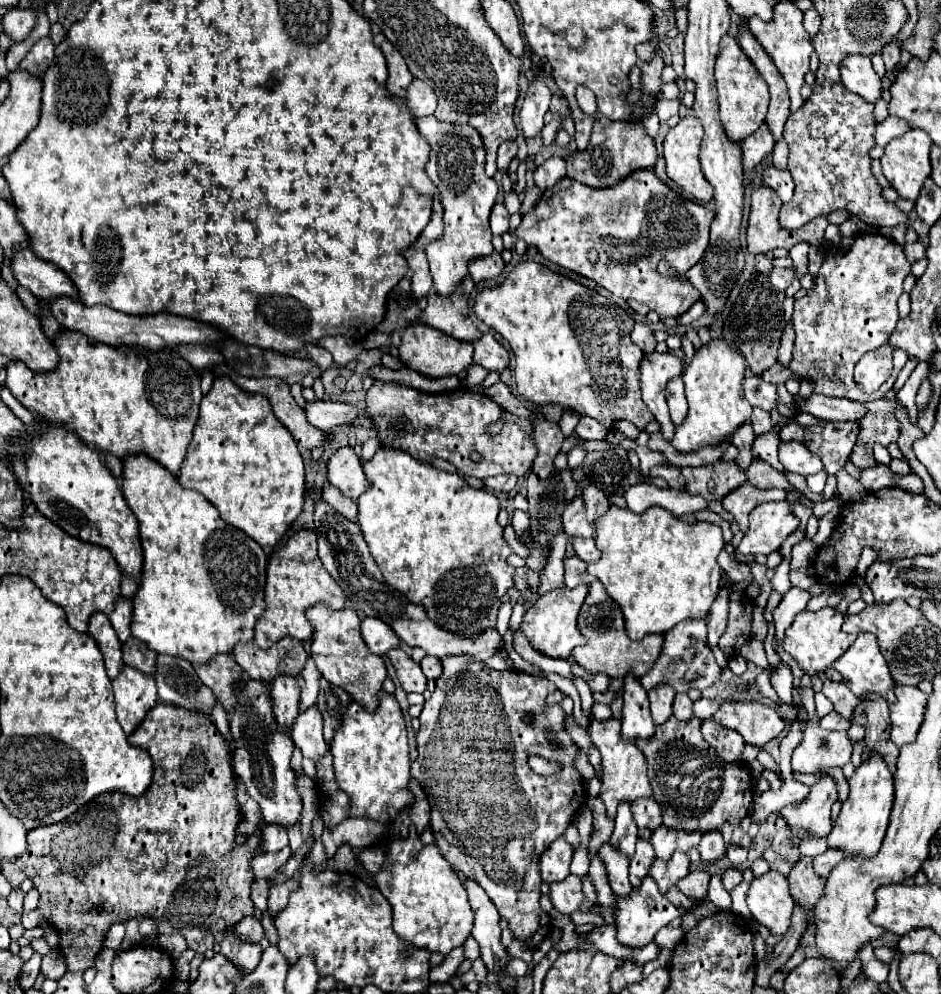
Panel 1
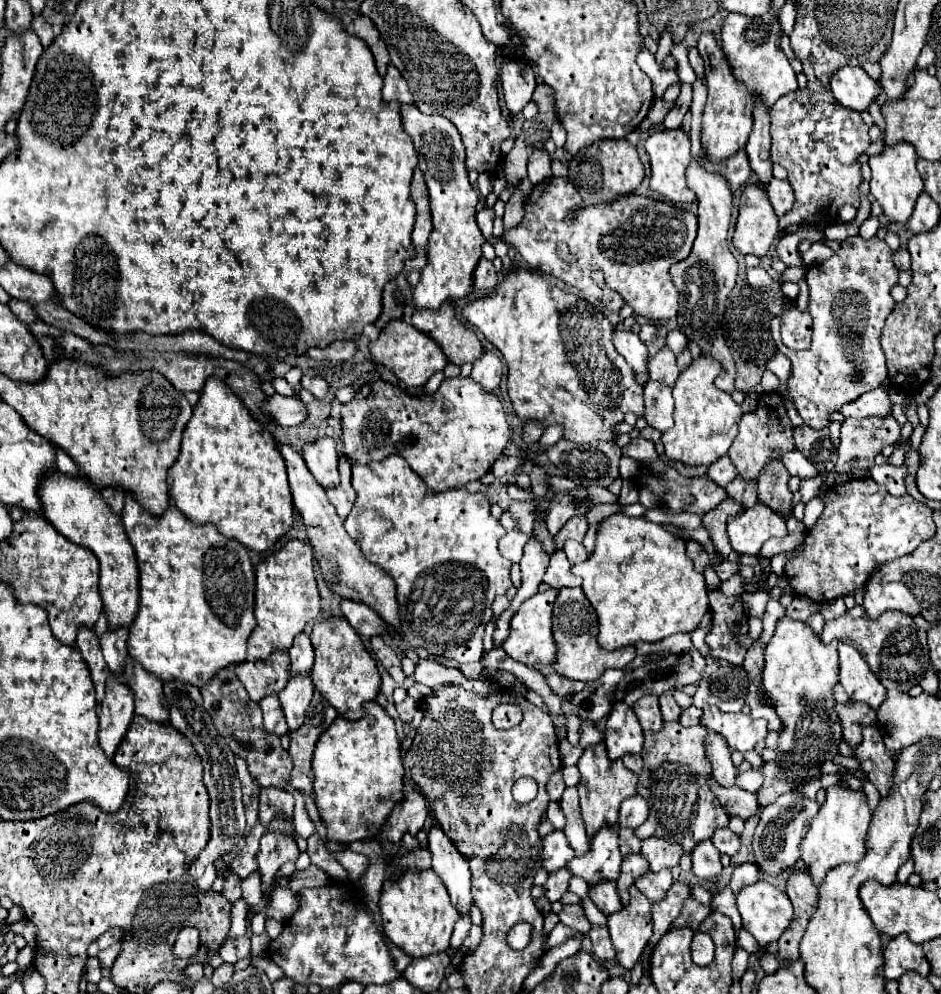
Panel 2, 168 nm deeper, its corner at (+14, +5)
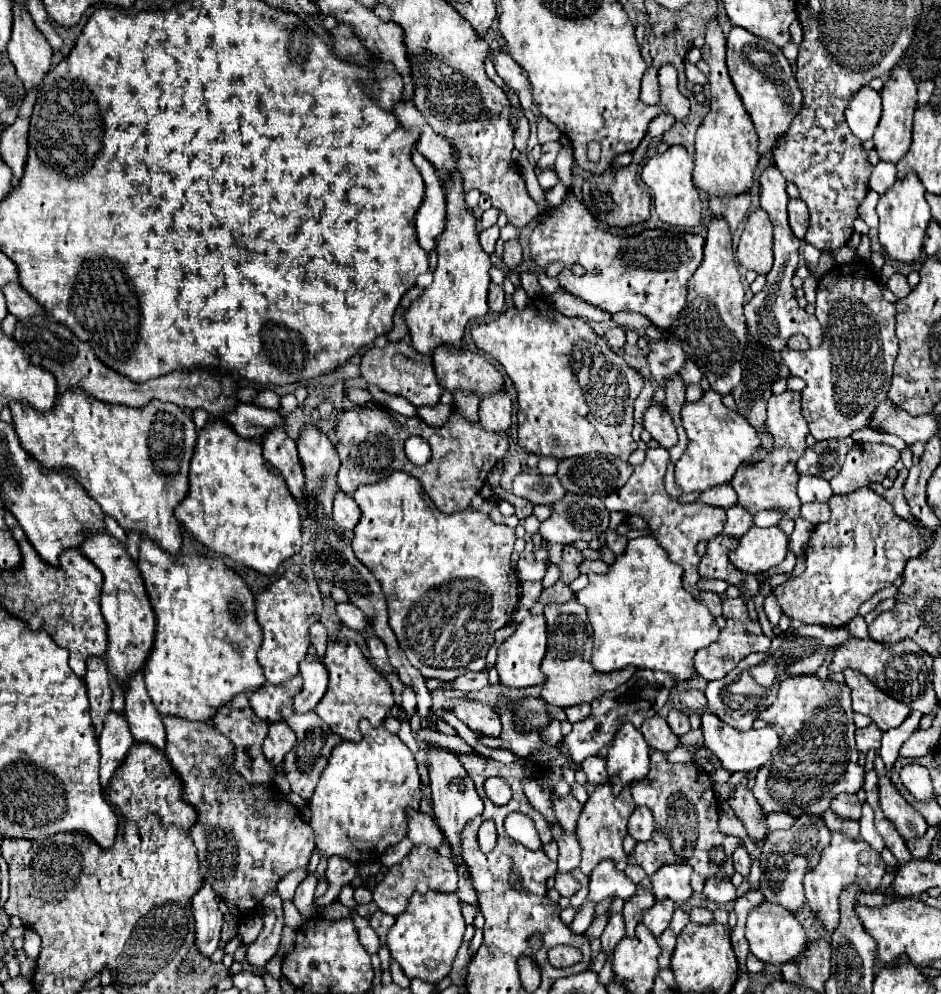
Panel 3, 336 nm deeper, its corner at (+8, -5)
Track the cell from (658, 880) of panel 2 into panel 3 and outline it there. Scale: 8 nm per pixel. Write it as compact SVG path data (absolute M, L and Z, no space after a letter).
M657 900L653 908L649 908L643 914L643 924L649 928L649 932L659 938L671 924L671 916L675 910L675 902L671 900Z

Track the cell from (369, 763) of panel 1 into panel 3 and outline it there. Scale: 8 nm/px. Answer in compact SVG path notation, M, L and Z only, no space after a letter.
M363 720L361 732L361 742L341 742L339 748L335 748L325 774L319 778L319 784L309 800L309 826L315 832L315 850L325 860L339 856L353 864L359 864L365 860L381 858L389 846L401 842L407 836L407 808L419 810L421 780L411 750L401 742L399 736L387 732L385 728L371 728L367 720Z

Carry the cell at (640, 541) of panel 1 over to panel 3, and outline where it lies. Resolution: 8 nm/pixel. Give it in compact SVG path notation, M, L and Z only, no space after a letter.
M641 536L629 540L627 552L615 560L605 576L589 576L589 586L577 594L577 602L587 608L587 618L593 626L593 654L591 666L597 672L609 674L627 666L639 670L661 670L671 674L677 682L689 682L695 676L693 656L697 650L707 648L717 640L719 626L709 610L699 604L681 584L683 570L679 564L671 564L667 554L653 536Z

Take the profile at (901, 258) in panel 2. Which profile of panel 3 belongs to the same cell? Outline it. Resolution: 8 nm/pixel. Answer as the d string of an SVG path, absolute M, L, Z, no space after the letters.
M893 274L887 282L887 288L897 296L897 300L903 300L911 292L911 286L907 284L907 278L903 274Z

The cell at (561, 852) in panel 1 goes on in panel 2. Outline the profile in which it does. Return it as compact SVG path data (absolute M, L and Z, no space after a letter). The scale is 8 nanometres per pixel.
M555 830L549 836L543 838L543 852L541 852L541 868L545 872L557 872L561 870L571 858L573 858L573 848L569 846L567 838L563 832Z

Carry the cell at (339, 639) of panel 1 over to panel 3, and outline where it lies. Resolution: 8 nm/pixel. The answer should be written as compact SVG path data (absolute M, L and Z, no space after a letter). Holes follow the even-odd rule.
M353 640L345 642L329 642L327 652L323 658L327 672L329 672L329 686L321 702L315 706L315 714L343 740L359 742L363 738L359 730L359 720L367 718L373 728L379 728L383 720L387 718L389 710L395 706L391 686L387 680L367 662L367 658L361 654L359 646ZM333 706L347 706L347 708L333 708Z

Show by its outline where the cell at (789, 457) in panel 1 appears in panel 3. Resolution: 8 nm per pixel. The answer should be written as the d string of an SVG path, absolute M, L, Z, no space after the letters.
M801 476L797 492L801 502L829 502L829 498L833 496L829 482L813 476Z

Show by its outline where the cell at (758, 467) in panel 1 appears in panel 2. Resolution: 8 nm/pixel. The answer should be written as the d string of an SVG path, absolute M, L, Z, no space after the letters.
M737 476L735 480L731 480L727 486L725 486L727 494L735 500L739 500L745 508L753 506L757 502L757 486L751 478L741 478Z

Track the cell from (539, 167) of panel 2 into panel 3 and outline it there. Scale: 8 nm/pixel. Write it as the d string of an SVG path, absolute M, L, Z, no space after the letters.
M555 140L555 142L547 142L547 144L543 144L541 146L541 160L539 160L539 168L541 170L545 170L547 166L551 166L553 162L555 162L555 158L557 158L557 152L559 152L559 148L561 148L561 144Z

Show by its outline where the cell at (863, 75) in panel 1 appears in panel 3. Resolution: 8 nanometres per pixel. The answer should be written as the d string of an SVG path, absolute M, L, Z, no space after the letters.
M863 86L853 98L851 104L845 110L847 124L851 132L859 140L871 140L873 130L881 116L881 104L879 104L879 92L871 90L869 86Z

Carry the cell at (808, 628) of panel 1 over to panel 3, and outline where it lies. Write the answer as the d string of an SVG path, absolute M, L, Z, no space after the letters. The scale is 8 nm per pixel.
M797 676L787 678L779 686L777 700L759 714L761 720L769 722L771 726L783 728L781 734L781 746L775 748L771 754L771 760L765 762L755 776L753 794L763 808L765 814L771 812L785 812L791 816L803 816L803 814L815 814L821 816L825 810L829 810L831 800L839 794L855 794L863 786L863 768L857 764L857 746L855 746L855 724L853 724L853 710L851 710L851 698L847 684L837 684L831 678L821 682L817 676Z

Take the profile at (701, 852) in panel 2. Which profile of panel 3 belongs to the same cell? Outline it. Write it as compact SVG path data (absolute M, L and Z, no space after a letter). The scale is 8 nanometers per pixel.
M717 874L715 878L709 878L703 894L705 894L705 898L709 898L715 904L729 904L729 902L737 900L735 886L723 874Z

